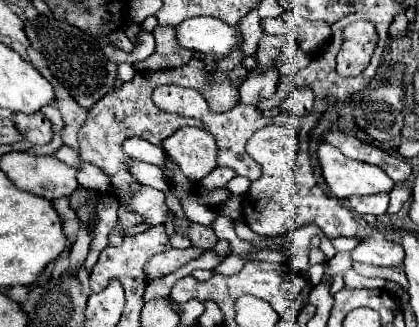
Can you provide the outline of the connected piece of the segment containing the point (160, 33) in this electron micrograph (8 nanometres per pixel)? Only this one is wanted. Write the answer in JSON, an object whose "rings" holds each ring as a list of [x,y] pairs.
{"rings":[[[155,27],[153,35],[155,35],[155,41],[157,41],[155,53],[151,57],[147,57],[145,61],[135,63],[135,69],[139,73],[155,73],[155,71],[163,71],[163,69],[177,69],[177,67],[183,67],[185,63],[189,63],[189,59],[193,57],[193,51],[179,47],[173,27]]]}

